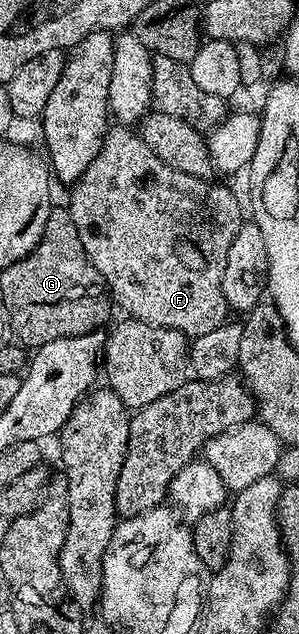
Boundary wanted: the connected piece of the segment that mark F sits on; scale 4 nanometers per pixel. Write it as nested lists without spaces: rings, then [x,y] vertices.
[[[116,124],[109,129],[108,133],[104,135],[104,143],[102,148],[98,152],[98,156],[94,156],[94,160],[90,160],[90,168],[86,168],[86,172],[82,172],[82,176],[75,184],[71,187],[72,199],[66,202],[66,208],[72,214],[74,220],[74,228],[78,228],[78,240],[82,240],[82,248],[86,248],[86,256],[94,264],[94,268],[98,268],[98,272],[104,277],[104,283],[108,286],[108,292],[112,296],[113,303],[117,307],[120,306],[125,310],[129,319],[137,322],[145,322],[151,326],[157,326],[158,328],[170,328],[171,330],[177,330],[182,332],[184,337],[193,340],[200,336],[205,336],[206,332],[211,332],[214,329],[229,321],[230,318],[230,307],[226,296],[222,292],[222,272],[226,272],[226,256],[230,252],[230,244],[234,244],[234,236],[238,236],[238,228],[242,225],[242,217],[240,218],[240,202],[236,199],[236,194],[228,186],[219,186],[216,180],[209,180],[206,178],[199,178],[198,176],[186,176],[186,172],[178,172],[172,170],[167,164],[158,158],[154,152],[154,148],[150,148],[150,144],[146,144],[143,133],[137,132],[135,129],[129,128],[127,125]]]

